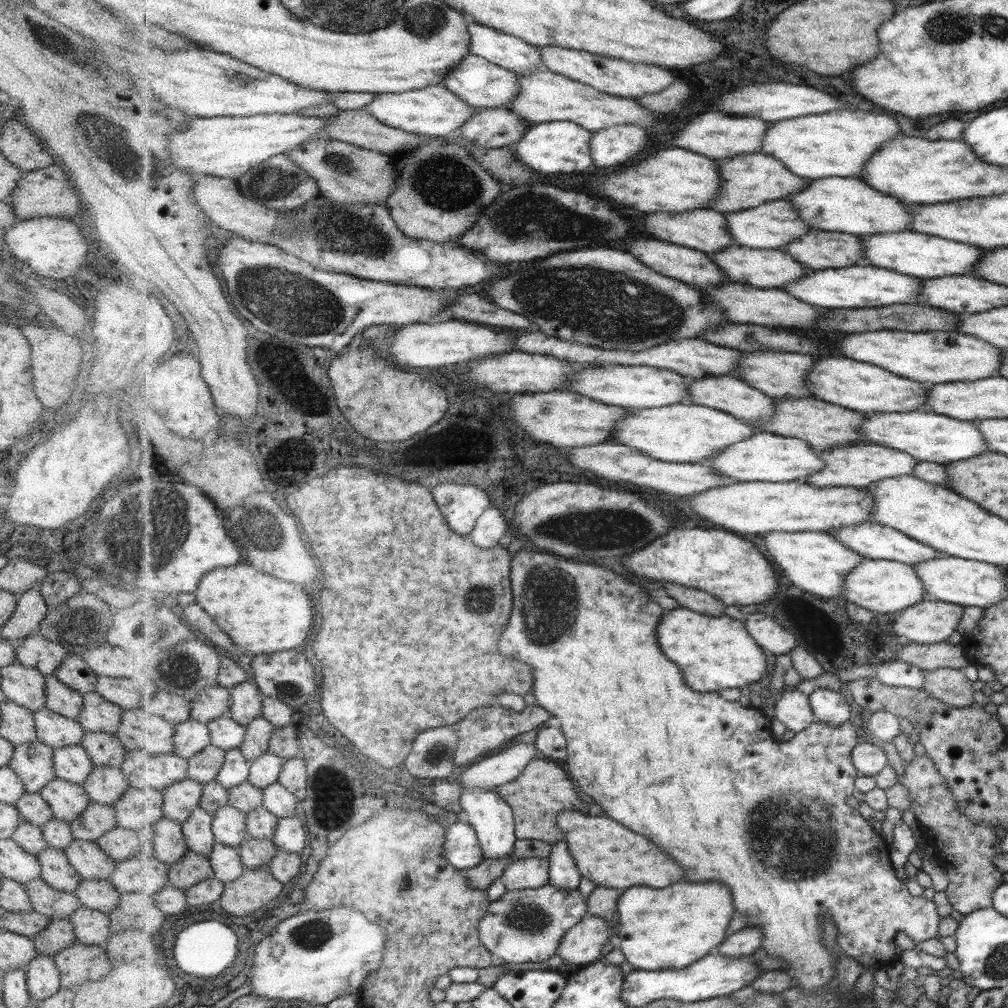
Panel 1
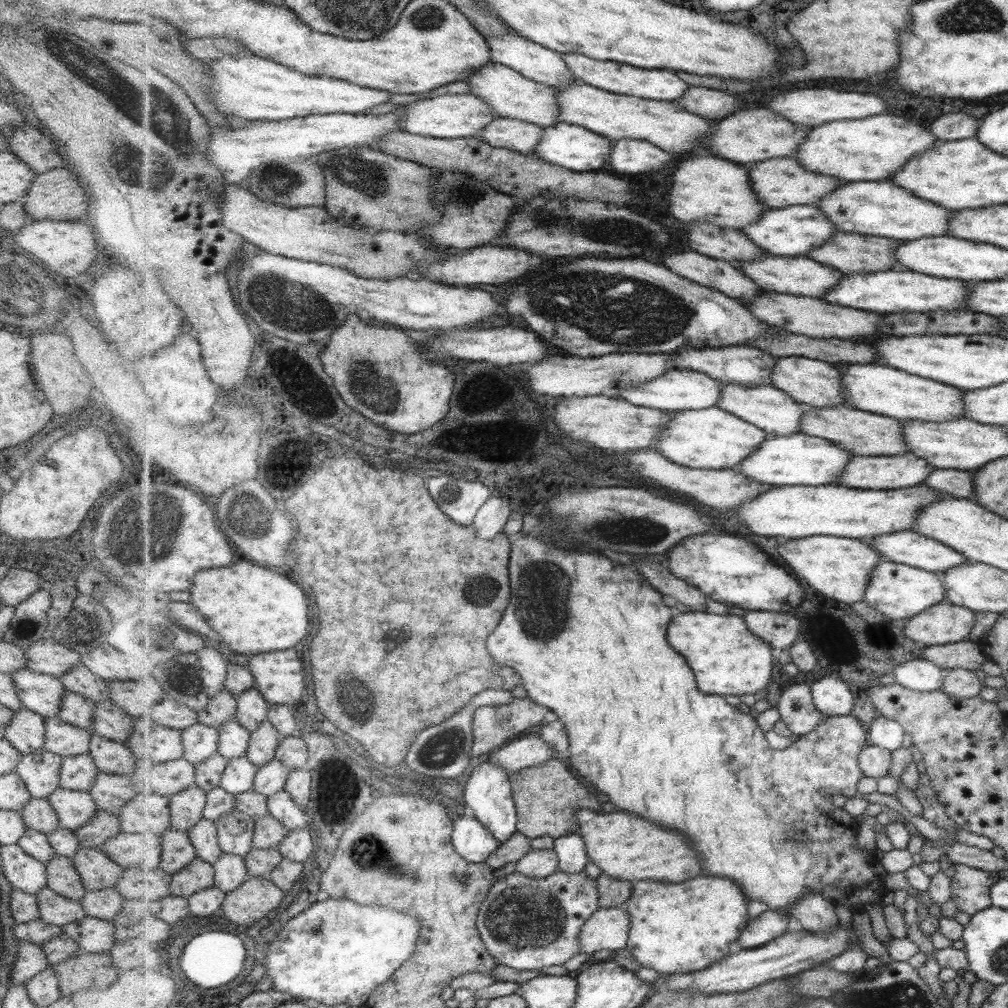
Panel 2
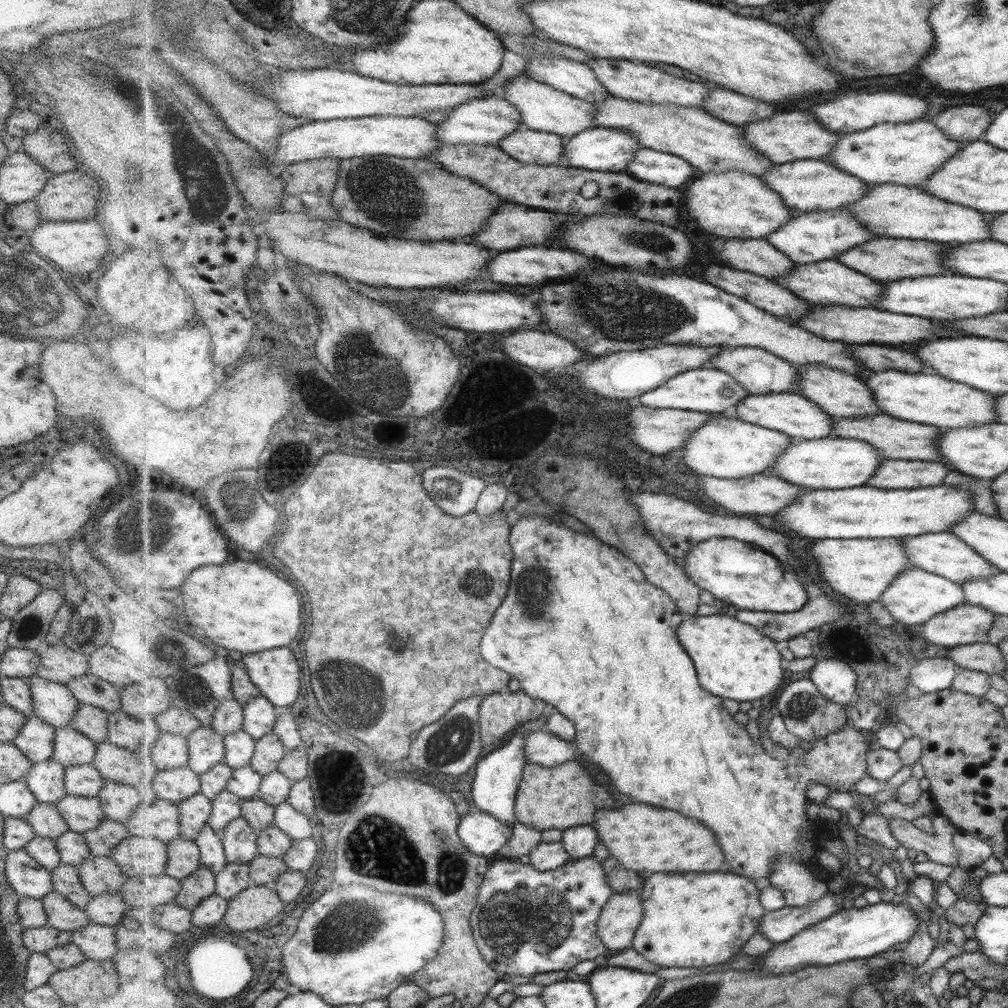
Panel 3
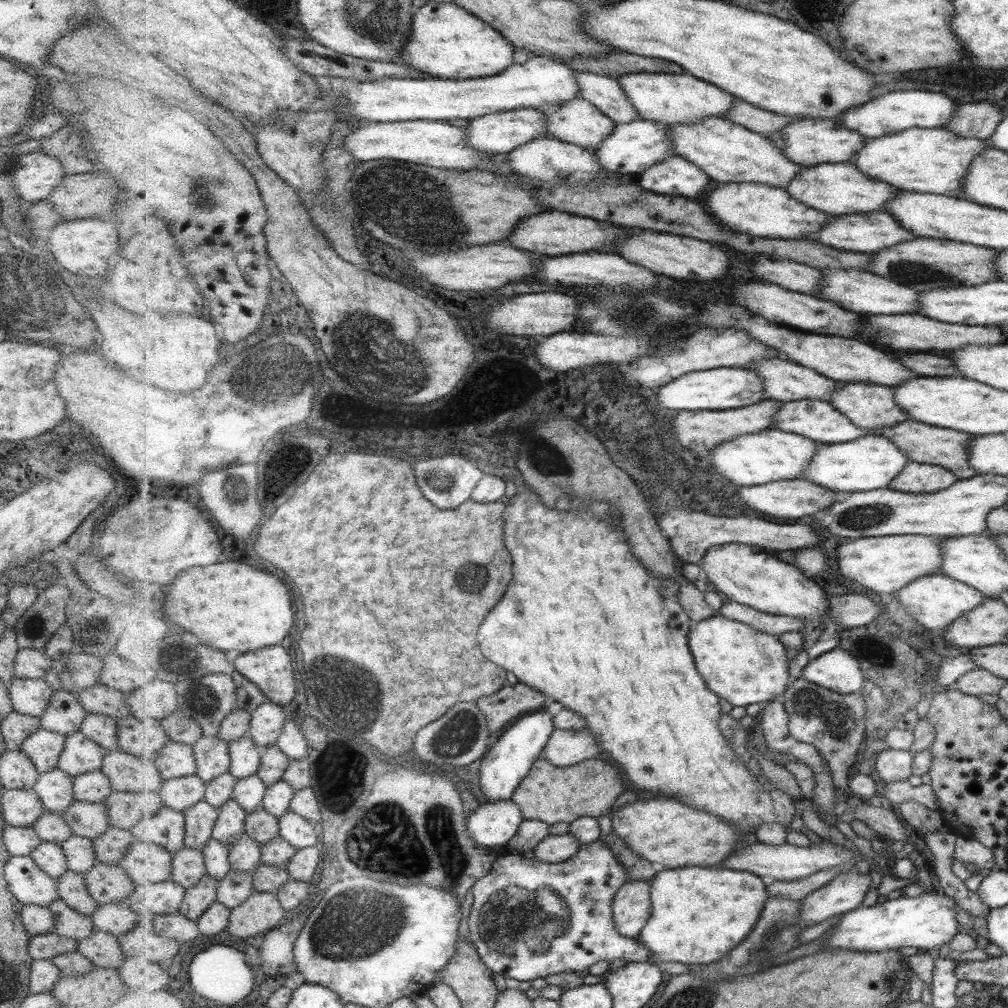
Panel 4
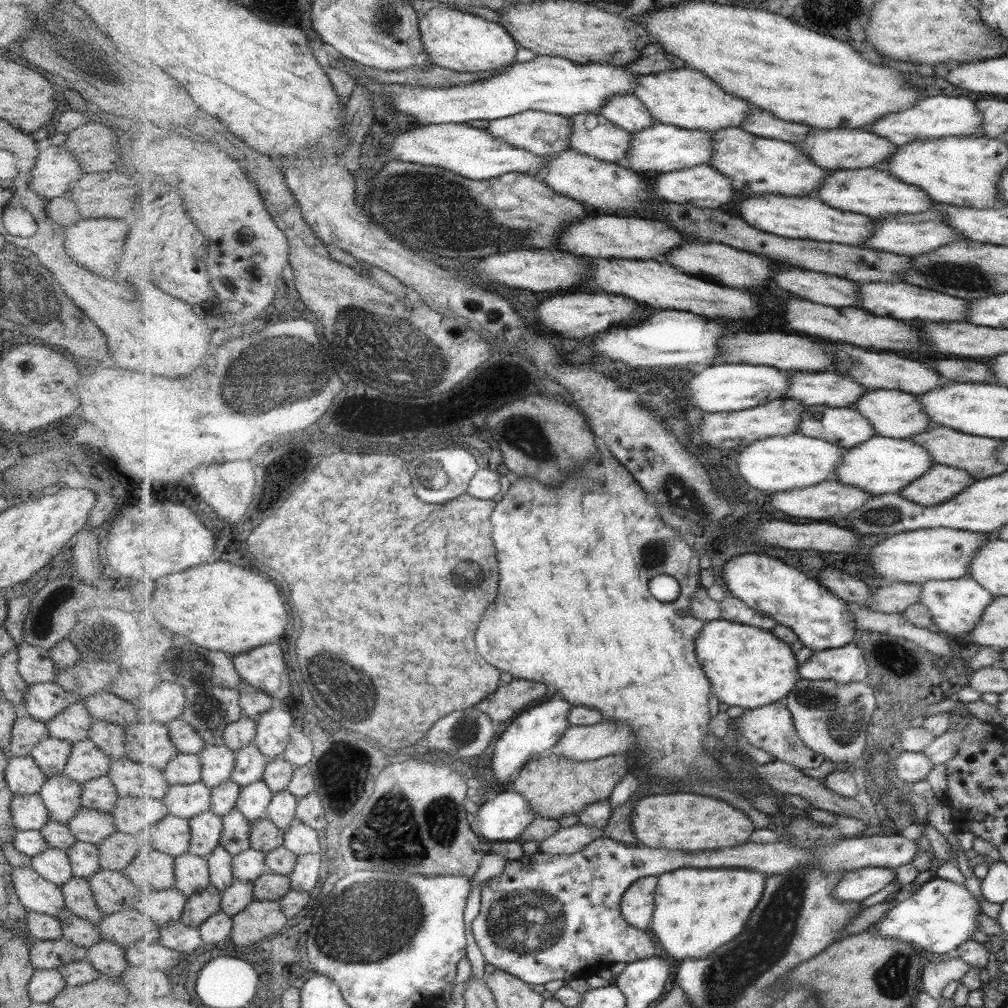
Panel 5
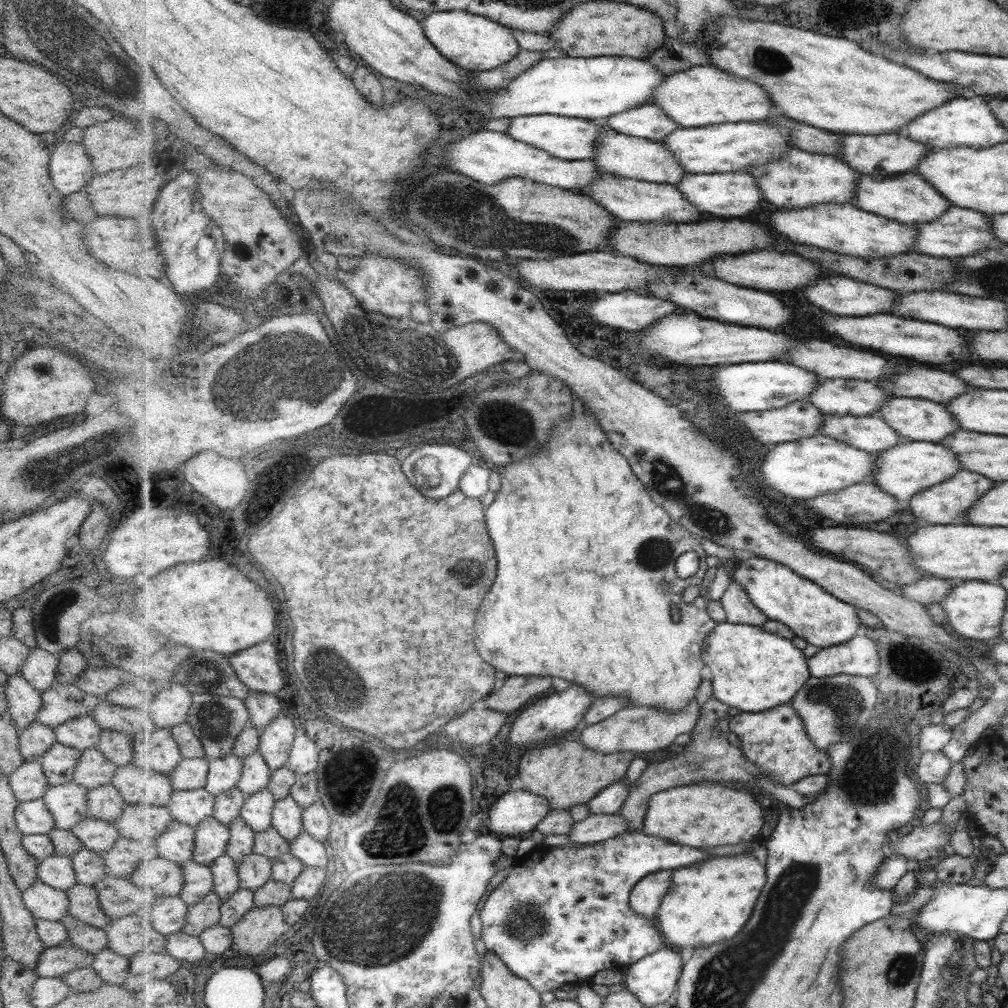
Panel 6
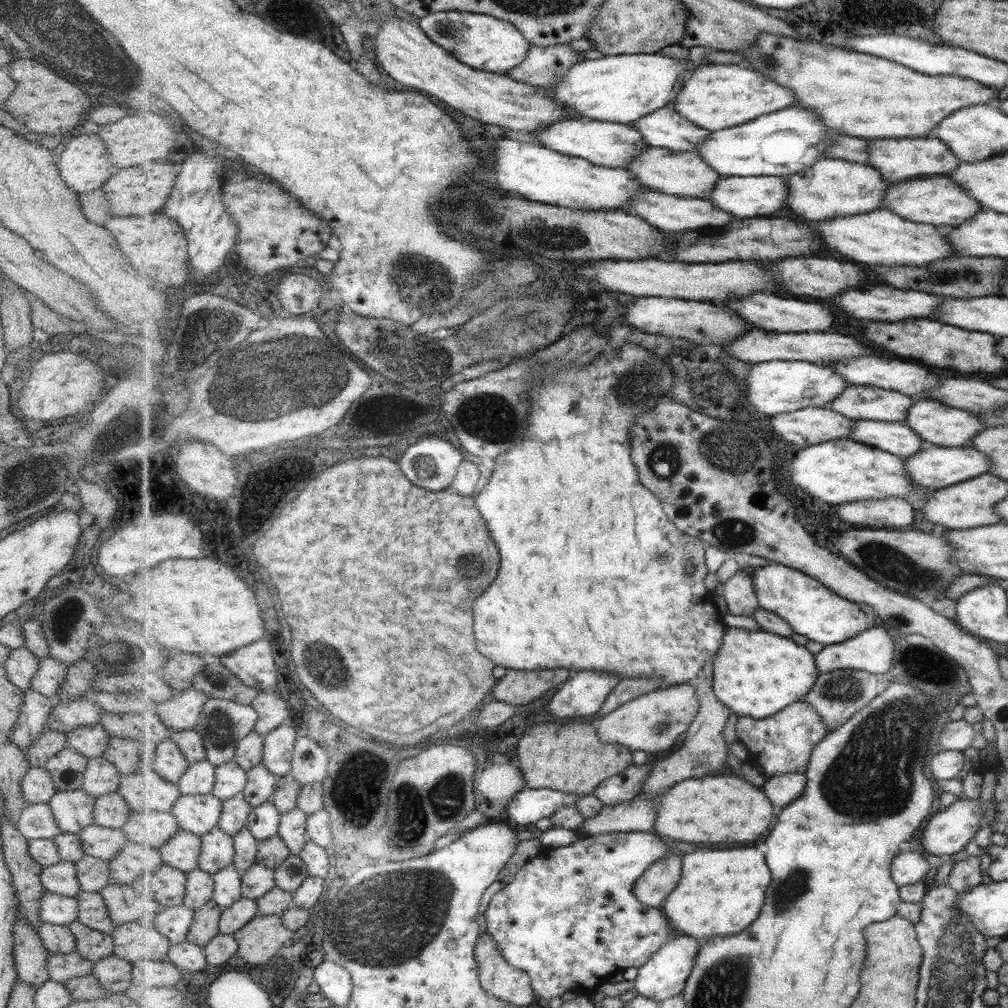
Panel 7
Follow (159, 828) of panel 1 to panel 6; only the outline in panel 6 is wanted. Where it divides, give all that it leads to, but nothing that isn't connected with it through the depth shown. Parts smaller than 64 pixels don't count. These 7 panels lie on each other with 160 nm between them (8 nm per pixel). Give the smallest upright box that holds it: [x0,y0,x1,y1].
[180,860,215,905]

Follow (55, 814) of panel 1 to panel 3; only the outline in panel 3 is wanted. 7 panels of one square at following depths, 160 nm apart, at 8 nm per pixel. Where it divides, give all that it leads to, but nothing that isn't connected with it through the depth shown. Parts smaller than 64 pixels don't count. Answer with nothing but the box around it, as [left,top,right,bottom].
[54,794,104,833]

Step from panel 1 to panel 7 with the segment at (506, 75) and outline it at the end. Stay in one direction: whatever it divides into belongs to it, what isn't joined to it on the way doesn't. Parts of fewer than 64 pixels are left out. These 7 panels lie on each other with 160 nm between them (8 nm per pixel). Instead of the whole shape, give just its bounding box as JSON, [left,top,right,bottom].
[627,145,725,199]

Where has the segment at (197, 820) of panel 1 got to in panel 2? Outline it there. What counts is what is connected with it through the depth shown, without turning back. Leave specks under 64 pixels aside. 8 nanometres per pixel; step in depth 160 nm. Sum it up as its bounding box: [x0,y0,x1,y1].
[189,818,224,864]

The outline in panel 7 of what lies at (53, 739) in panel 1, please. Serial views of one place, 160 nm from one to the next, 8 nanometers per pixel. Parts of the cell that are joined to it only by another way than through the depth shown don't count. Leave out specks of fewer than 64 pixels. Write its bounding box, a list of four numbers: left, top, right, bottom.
[81,756,120,798]

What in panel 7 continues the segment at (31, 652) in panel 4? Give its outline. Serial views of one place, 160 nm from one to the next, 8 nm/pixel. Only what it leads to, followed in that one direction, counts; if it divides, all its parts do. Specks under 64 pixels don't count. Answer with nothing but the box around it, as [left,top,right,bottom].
[30,656,67,699]

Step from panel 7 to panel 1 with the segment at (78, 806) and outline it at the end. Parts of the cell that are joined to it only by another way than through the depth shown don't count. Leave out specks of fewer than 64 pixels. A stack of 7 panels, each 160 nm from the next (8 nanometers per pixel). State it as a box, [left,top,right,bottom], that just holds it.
[6,739,56,792]

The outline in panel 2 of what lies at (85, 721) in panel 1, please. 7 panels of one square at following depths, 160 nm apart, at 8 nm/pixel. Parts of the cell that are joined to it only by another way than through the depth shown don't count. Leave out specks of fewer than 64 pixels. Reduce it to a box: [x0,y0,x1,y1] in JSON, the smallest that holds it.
[91,700,134,743]

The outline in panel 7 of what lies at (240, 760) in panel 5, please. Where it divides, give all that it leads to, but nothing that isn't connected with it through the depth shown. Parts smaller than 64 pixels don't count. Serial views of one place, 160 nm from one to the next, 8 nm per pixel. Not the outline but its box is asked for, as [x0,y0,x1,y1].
[244,764,279,806]

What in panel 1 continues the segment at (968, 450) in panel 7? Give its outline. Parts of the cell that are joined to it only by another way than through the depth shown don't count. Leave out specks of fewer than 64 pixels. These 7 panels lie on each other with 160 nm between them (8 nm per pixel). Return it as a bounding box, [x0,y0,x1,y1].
[707,431,826,482]

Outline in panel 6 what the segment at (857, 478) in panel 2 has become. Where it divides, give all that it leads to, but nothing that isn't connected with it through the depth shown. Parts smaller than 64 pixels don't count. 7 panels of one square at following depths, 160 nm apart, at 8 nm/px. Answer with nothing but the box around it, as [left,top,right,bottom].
[908,468,995,525]

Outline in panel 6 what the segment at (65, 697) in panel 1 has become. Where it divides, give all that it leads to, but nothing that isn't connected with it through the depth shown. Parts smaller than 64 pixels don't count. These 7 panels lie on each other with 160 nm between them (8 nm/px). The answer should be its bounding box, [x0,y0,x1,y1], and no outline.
[95,730,132,767]

